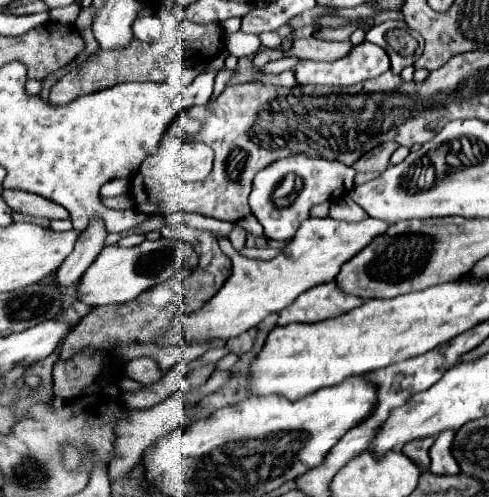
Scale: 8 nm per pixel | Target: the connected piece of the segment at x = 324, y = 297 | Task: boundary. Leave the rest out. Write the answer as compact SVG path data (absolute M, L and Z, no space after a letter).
M335 282L321 284L299 294L295 304L289 304L287 308L283 308L279 312L277 324L319 322L319 320L335 318L343 312L349 312L359 304L363 304L363 300L359 300L357 296L343 296L343 292L335 288Z

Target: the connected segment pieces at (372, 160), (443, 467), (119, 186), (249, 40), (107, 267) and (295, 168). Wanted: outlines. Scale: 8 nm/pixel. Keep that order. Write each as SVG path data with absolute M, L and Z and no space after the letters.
M391 140L391 142L383 142L383 144L379 144L379 146L375 146L371 152L363 154L363 156L353 164L353 168L355 168L357 172L385 170L385 168L389 166L389 158L391 158L391 154L395 152L397 146L399 146L399 144L395 144L393 140Z
M447 430L447 432L441 432L435 440L435 444L431 446L429 450L429 456L431 456L431 466L429 470L437 476L451 476L451 474L459 474L459 466L455 464L455 458L451 456L449 448L451 448L451 440L453 440L455 432L453 430Z
M113 180L113 182L107 182L103 188L101 188L101 198L109 198L109 196L119 196L123 192L129 190L129 182L127 180Z
M241 30L227 35L225 38L226 49L236 57L242 57L243 53L256 52L261 45L259 37L255 34L247 34Z
M161 238L155 242L145 240L141 246L135 248L107 246L101 250L101 254L81 276L77 286L77 300L91 308L129 302L135 296L139 296L143 290L171 278L175 272L185 268L191 254L193 250L189 244L179 240L169 240L169 238Z
M287 156L263 168L255 176L253 190L249 194L249 206L255 218L265 228L265 236L283 242L295 236L301 222L309 218L309 208L313 204L345 196L353 188L353 178L355 178L355 170L351 166L335 164L333 160Z

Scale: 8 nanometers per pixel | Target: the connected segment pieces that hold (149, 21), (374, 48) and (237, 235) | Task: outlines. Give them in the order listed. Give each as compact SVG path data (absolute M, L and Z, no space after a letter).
M137 16L133 22L133 36L143 42L153 42L161 36L161 22L157 16Z
M363 42L355 46L345 58L339 58L335 62L311 62L311 60L301 60L295 66L295 80L297 84L313 84L313 86L353 86L359 82L365 82L369 78L377 78L383 72L389 70L389 56L383 48L371 42Z
M237 224L237 226L233 228L233 232L229 234L229 240L231 240L231 244L233 244L235 250L241 250L241 248L245 246L245 236L247 236L247 232Z

